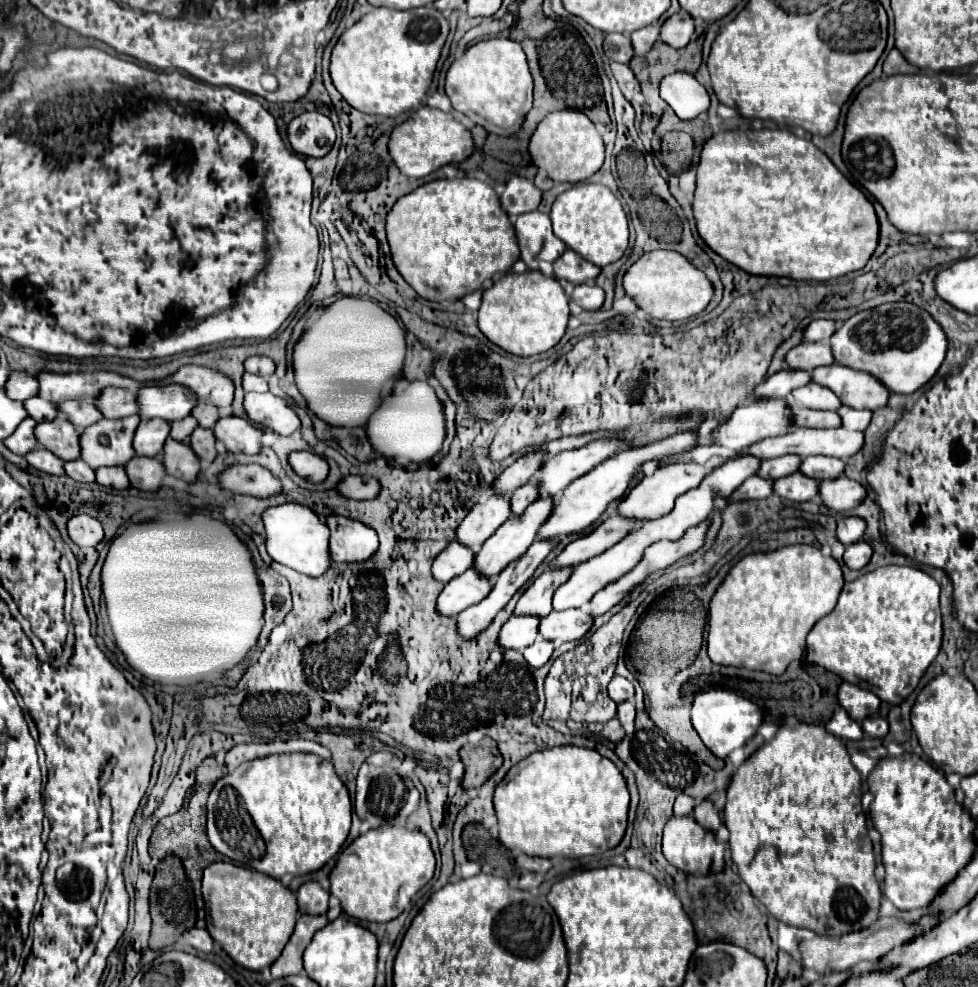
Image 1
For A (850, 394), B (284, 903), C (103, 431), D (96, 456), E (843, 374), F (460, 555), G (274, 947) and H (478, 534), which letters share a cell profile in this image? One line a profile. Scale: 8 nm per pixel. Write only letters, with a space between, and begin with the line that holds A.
A E
B G
C D
F
H

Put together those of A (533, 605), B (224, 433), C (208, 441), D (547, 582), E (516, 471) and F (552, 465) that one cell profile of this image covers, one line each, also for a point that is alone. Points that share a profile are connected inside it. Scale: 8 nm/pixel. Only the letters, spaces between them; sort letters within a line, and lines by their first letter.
A D
B
C
E
F

